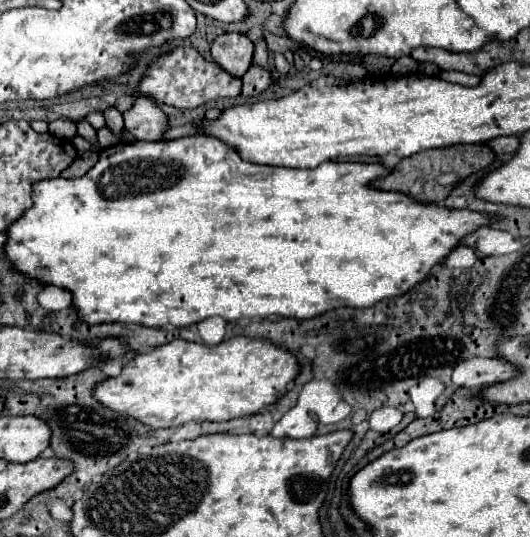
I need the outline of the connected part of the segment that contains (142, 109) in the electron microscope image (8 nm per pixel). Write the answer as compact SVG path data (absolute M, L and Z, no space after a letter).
M137 96L133 106L123 112L125 130L143 142L161 142L169 130L169 118L159 112L159 106L143 96Z

